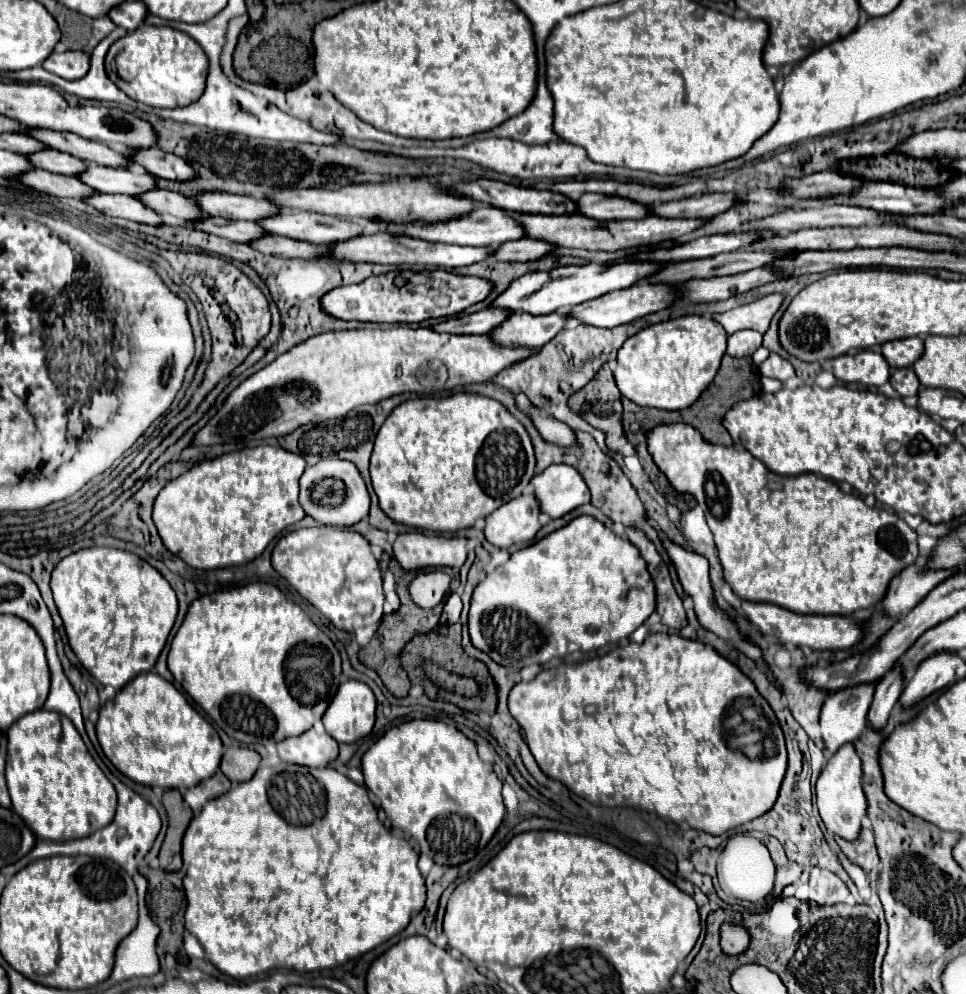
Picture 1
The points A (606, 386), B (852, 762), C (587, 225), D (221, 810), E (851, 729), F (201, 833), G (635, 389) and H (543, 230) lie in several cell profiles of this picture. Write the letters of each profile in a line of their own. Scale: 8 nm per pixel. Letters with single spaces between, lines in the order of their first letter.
A
B
C H
D F
E
G

